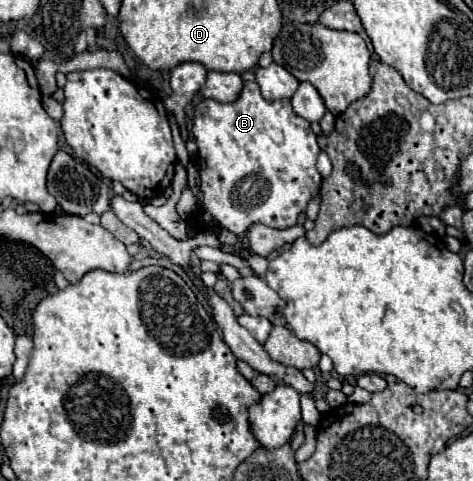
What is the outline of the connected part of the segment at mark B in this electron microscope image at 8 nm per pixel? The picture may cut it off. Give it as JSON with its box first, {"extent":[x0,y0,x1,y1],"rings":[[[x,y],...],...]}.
{"extent":[192,82,322,236],"rings":[[[244,82],[244,88],[238,96],[238,100],[230,102],[230,104],[220,104],[216,100],[202,100],[196,110],[194,110],[194,124],[192,124],[192,134],[194,134],[194,140],[196,140],[196,146],[198,146],[198,166],[200,166],[200,188],[202,188],[202,206],[204,210],[210,210],[210,214],[214,214],[216,222],[238,234],[238,236],[244,236],[244,232],[254,226],[254,224],[264,224],[264,226],[270,226],[270,228],[290,228],[296,224],[298,220],[298,214],[302,214],[308,206],[308,202],[318,194],[320,190],[320,182],[322,182],[322,176],[320,172],[316,170],[316,158],[320,154],[320,148],[318,148],[318,142],[316,142],[316,136],[310,128],[310,122],[306,122],[304,118],[300,118],[288,100],[274,100],[274,102],[268,102],[262,98],[260,94],[260,88],[256,82]]]}

